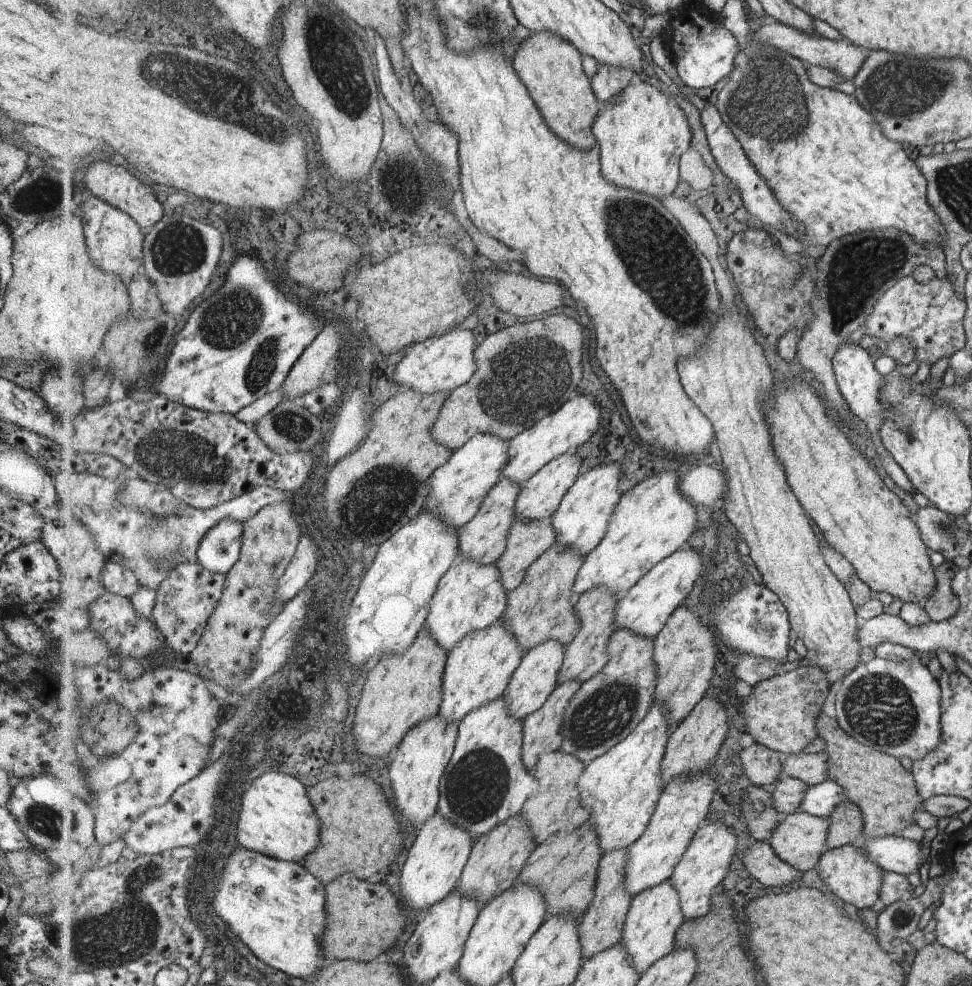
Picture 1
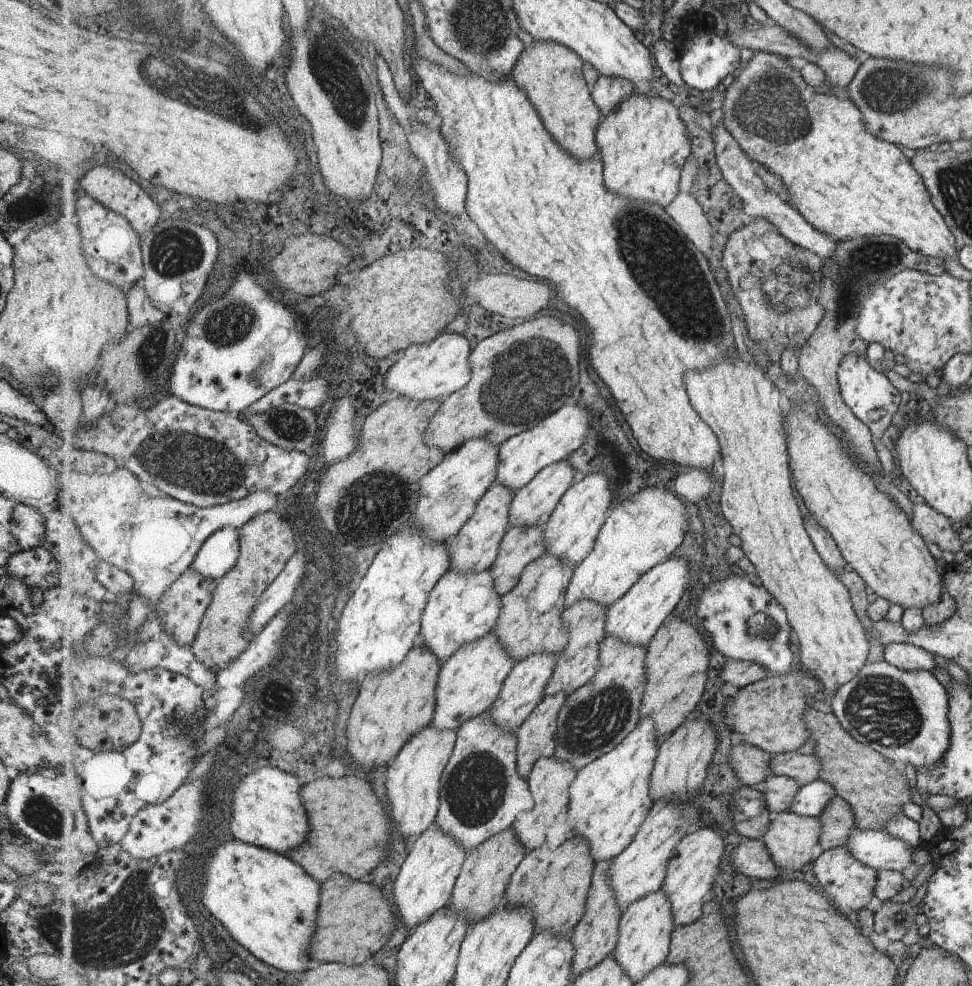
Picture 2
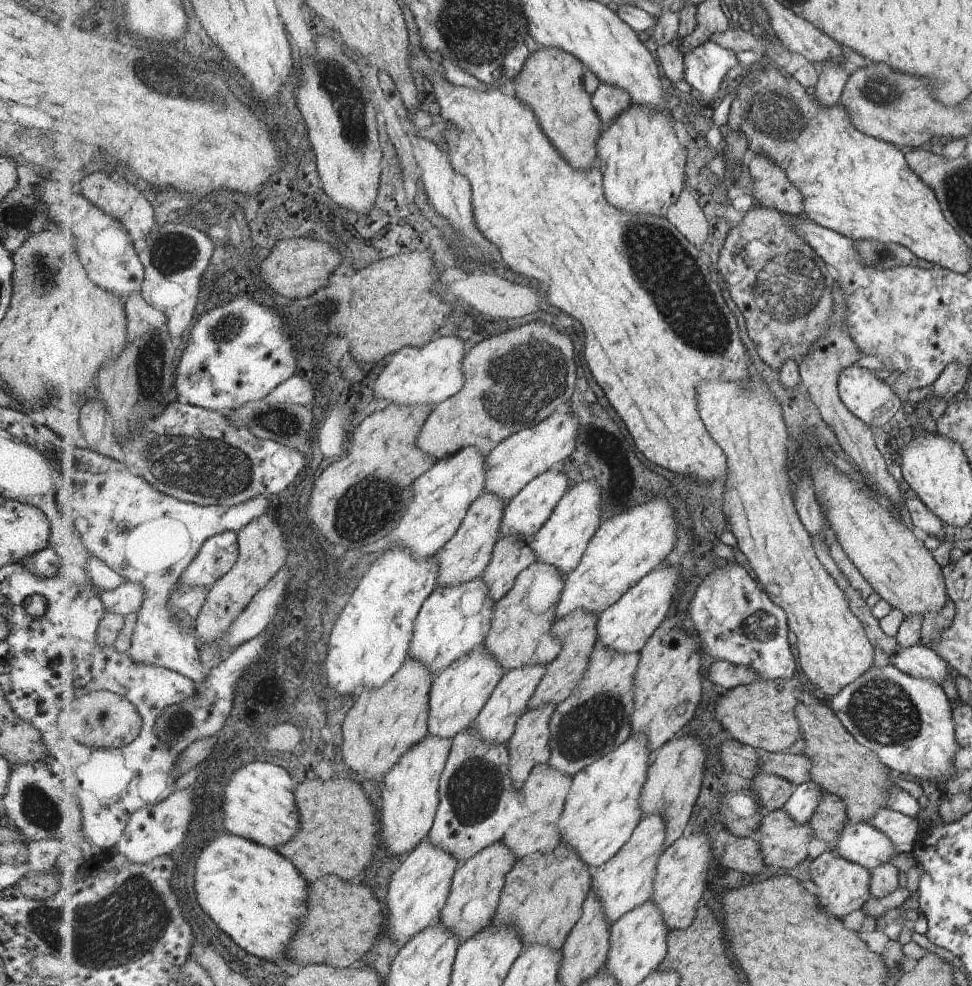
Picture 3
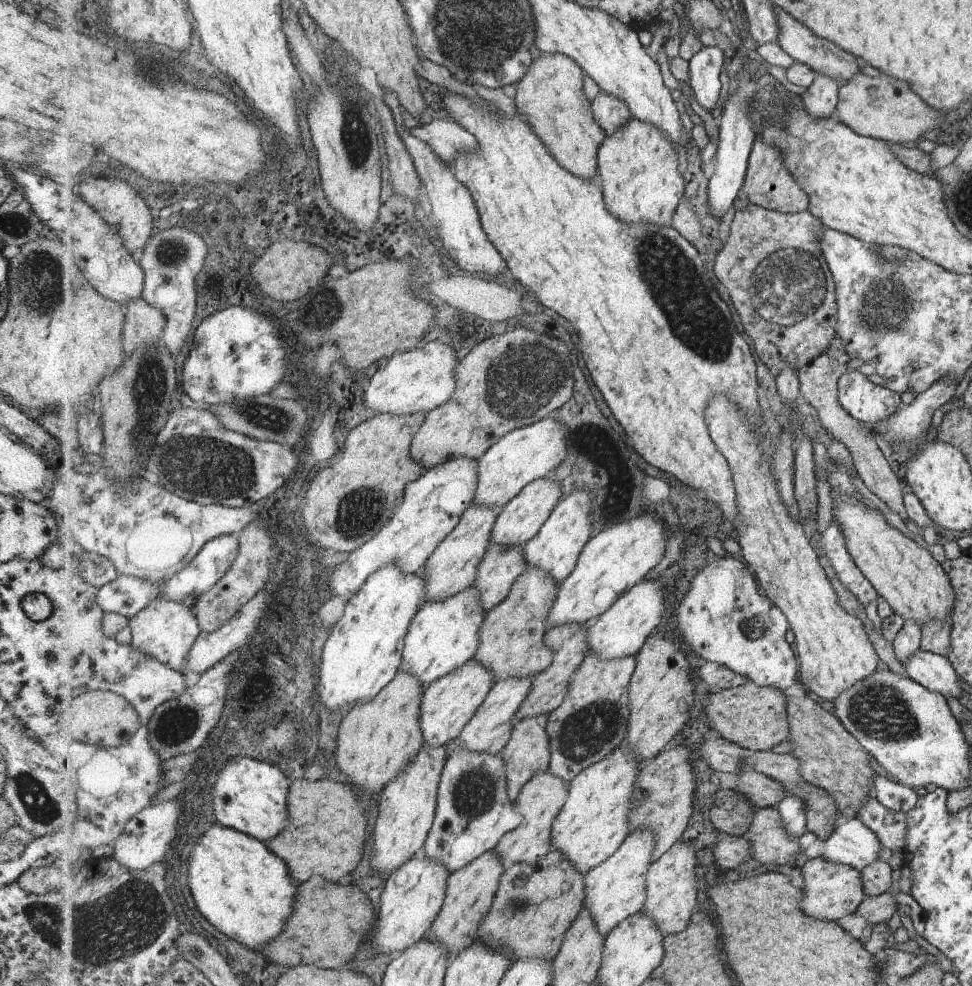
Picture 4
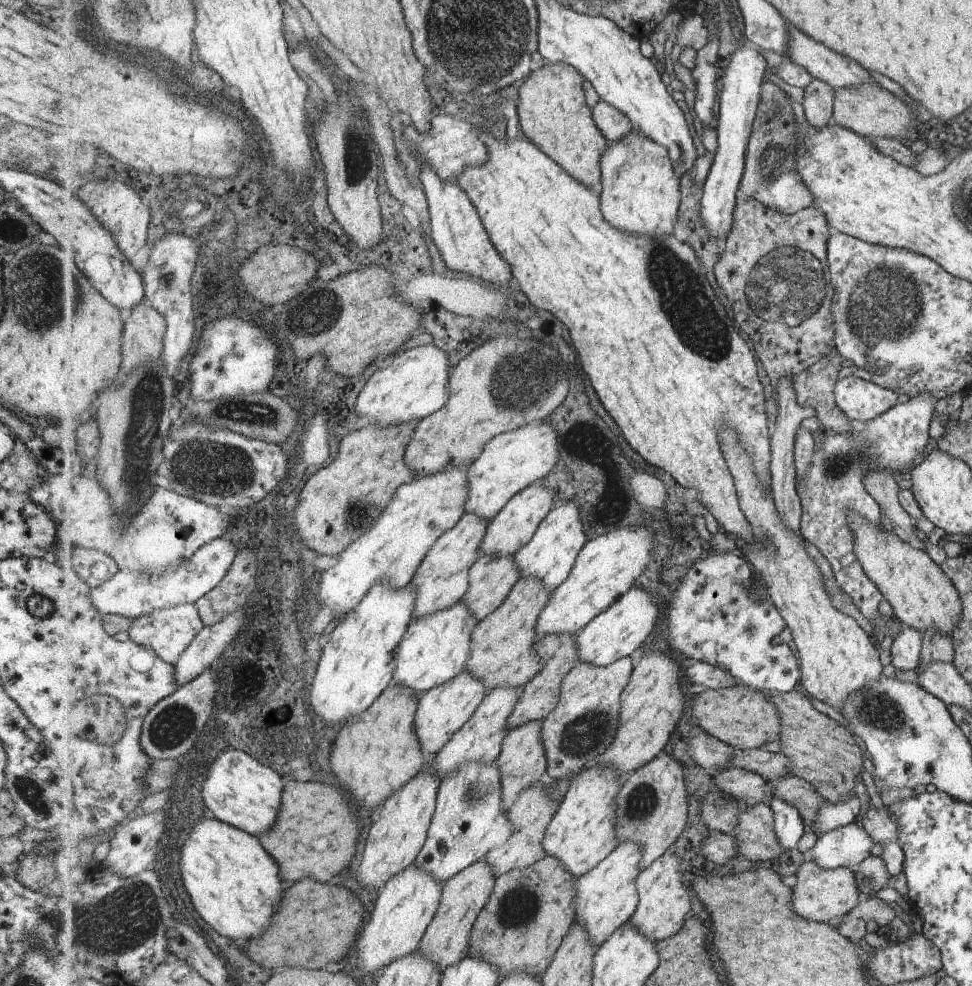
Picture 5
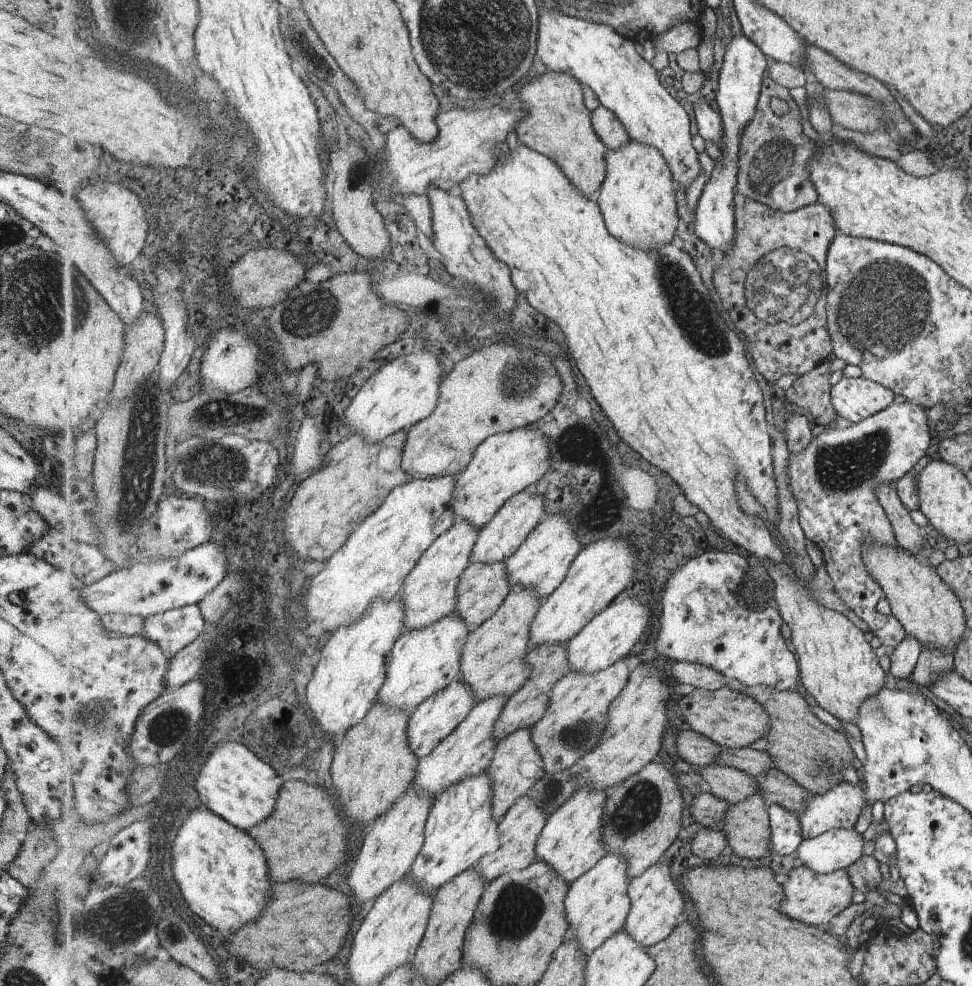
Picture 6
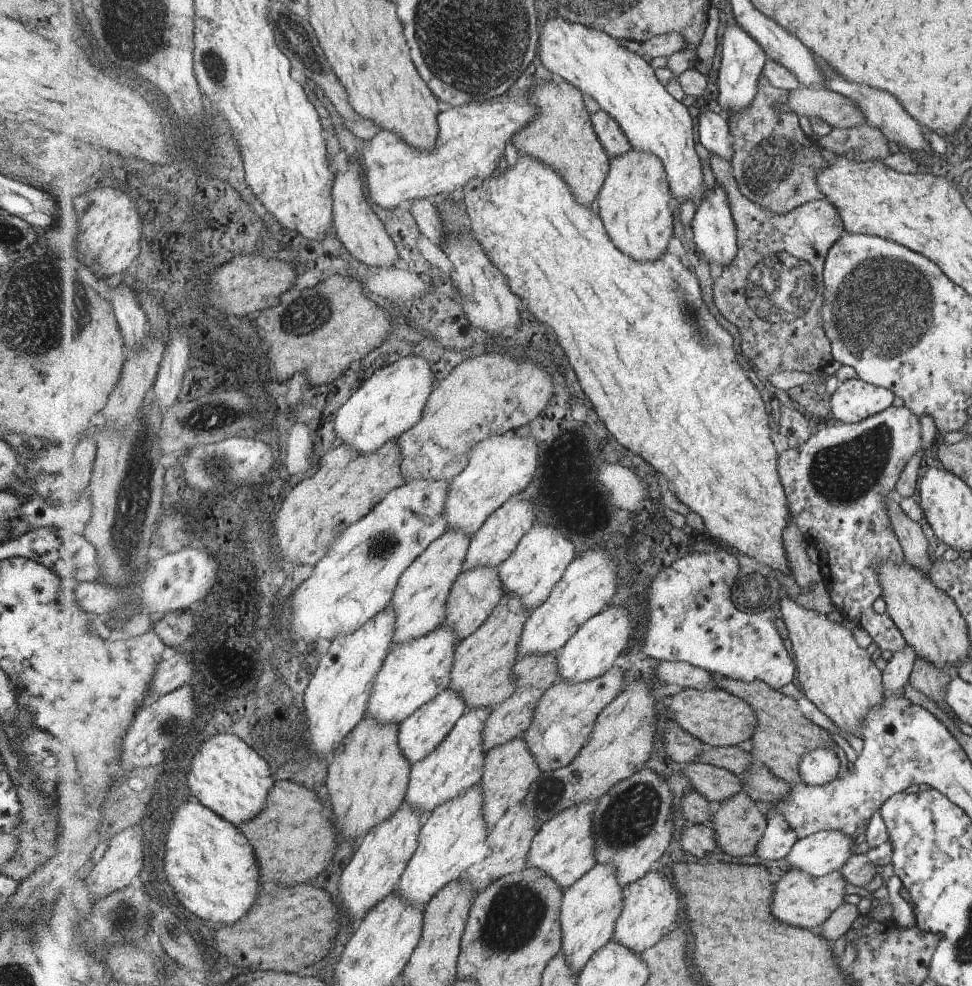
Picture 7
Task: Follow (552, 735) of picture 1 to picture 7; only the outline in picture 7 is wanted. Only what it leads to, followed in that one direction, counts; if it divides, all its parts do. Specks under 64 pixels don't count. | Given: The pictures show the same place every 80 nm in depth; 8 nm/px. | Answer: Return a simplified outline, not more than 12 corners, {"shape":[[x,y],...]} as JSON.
{"shape":[[525,736],[495,747],[481,786],[490,830],[543,774]]}

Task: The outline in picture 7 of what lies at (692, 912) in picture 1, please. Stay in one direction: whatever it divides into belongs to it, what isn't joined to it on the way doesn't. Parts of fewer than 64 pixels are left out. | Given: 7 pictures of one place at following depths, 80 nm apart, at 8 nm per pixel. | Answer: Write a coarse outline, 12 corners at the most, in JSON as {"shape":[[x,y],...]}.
{"shape":[[657,866],[624,888],[613,941],[638,953],[675,926],[679,892]]}

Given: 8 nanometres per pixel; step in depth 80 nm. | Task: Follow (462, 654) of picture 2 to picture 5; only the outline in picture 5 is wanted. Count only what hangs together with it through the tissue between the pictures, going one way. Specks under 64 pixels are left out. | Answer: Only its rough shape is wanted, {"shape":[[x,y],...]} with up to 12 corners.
{"shape":[[465,670],[419,697],[415,728],[427,763],[488,692]]}

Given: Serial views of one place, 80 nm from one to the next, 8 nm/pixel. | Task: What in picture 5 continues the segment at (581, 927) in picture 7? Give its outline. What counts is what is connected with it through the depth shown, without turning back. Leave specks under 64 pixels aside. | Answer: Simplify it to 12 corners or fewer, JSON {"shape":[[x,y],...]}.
{"shape":[[621,843],[578,882],[576,920],[601,946],[640,903],[644,846]]}

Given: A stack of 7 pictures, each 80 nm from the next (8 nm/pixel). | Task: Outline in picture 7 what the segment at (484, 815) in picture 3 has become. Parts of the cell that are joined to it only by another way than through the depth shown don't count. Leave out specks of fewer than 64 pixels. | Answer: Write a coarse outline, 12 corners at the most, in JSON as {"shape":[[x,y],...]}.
{"shape":[[479,784],[426,816],[397,887],[427,906],[492,853]]}

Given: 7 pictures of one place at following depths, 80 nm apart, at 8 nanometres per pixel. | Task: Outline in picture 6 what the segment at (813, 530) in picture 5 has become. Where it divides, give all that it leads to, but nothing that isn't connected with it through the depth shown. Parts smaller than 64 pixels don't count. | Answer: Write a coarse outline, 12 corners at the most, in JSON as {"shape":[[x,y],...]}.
{"shape":[[893,403],[818,428],[790,456],[800,523],[835,592],[891,652],[867,543],[899,547],[878,499],[929,446],[926,409]]}

